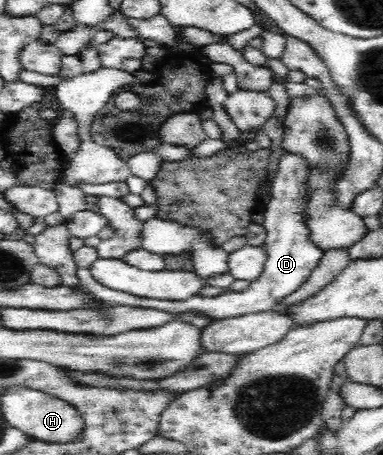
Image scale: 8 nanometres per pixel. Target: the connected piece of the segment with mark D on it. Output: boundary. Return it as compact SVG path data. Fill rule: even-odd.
M283 150L279 157L278 169L272 181L271 201L265 209L265 225L267 238L263 247L266 260L264 268L259 277L248 284L248 288L241 293L225 293L221 297L191 297L187 301L165 301L139 297L125 291L109 289L105 285L97 283L90 275L90 270L77 269L79 278L87 284L87 288L95 296L107 302L115 302L117 305L129 305L130 307L145 309L153 308L157 311L164 311L174 319L181 317L202 317L211 322L231 317L243 317L253 313L279 312L279 305L285 301L285 297L291 297L303 287L313 270L319 265L324 253L309 242L309 233L302 224L300 216L300 199L304 192L304 177L309 169L309 158L305 154L295 151Z

